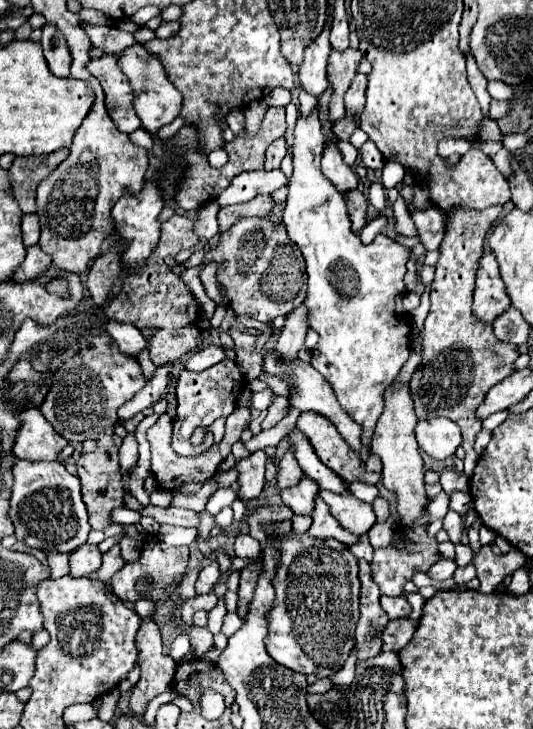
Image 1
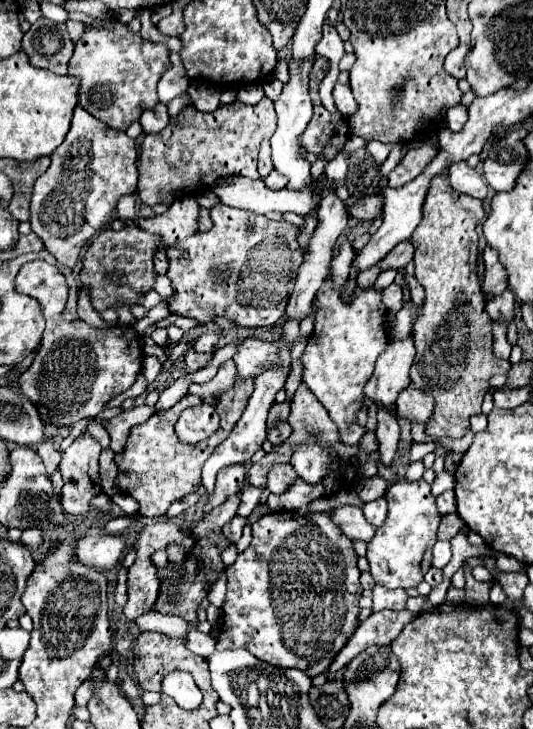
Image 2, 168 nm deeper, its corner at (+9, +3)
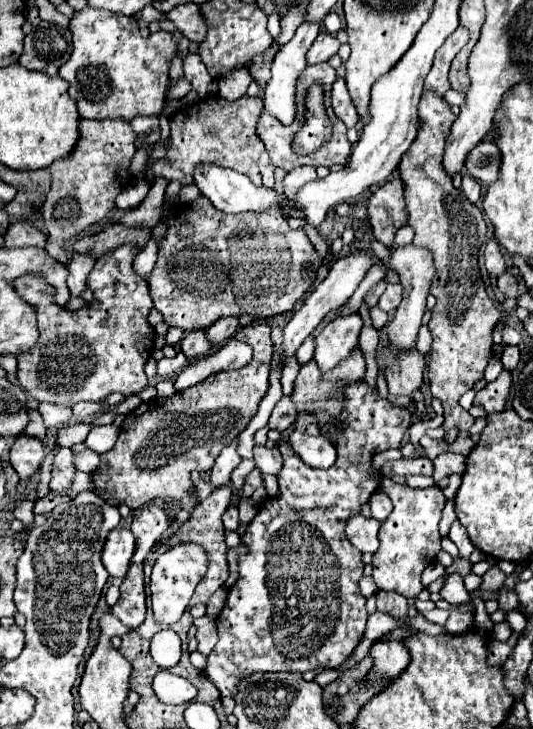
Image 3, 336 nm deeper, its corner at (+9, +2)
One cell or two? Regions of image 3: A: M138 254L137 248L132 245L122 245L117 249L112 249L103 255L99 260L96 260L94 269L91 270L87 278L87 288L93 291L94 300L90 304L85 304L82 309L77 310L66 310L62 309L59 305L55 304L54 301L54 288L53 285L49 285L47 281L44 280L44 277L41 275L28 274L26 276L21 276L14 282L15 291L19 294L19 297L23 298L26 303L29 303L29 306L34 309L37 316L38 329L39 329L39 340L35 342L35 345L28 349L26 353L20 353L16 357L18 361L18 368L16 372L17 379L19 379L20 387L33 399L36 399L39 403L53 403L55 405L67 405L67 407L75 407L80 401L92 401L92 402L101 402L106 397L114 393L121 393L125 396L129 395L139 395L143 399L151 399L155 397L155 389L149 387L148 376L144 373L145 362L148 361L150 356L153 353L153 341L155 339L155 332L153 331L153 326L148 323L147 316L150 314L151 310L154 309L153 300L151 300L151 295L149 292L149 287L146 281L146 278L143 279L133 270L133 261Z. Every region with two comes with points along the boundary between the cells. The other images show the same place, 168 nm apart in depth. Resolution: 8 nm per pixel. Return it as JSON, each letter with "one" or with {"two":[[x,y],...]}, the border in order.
{"A":"one"}

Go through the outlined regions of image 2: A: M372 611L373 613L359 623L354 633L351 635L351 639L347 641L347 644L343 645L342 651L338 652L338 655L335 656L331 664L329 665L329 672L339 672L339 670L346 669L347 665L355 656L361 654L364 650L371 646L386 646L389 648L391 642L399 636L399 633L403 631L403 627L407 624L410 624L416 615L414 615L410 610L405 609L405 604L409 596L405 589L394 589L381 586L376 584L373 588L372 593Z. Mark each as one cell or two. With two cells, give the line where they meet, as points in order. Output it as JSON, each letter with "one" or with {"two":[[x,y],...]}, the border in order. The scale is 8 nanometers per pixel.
{"A":{"two":[[404,609],[386,608],[373,612]]}}

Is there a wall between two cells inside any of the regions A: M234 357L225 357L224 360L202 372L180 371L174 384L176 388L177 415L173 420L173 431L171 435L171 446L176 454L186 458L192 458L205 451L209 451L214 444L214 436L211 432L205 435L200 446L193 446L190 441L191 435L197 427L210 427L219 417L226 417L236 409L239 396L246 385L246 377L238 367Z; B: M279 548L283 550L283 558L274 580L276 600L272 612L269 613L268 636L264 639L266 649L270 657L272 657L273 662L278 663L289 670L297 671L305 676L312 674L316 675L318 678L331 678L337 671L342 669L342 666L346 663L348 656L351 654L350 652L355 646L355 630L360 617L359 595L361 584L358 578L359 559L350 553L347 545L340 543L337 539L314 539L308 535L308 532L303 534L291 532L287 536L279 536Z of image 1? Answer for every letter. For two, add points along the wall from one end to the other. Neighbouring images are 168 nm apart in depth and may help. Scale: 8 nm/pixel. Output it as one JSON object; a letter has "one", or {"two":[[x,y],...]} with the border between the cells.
{"A":"one","B":"one"}

